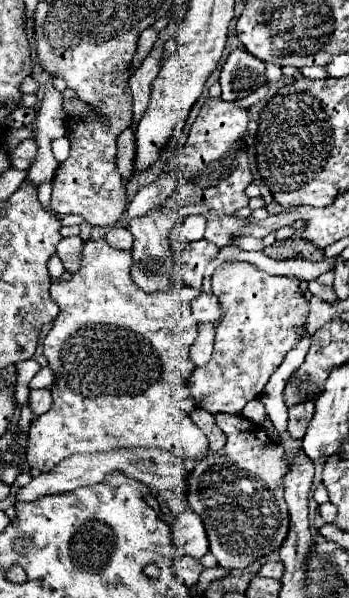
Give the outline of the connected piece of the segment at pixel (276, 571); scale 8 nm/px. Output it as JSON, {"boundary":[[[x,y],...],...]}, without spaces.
{"boundary":[[[267,562],[261,570],[259,570],[259,576],[267,576],[267,578],[275,578],[275,580],[281,580],[285,568],[283,568],[283,562]]]}

